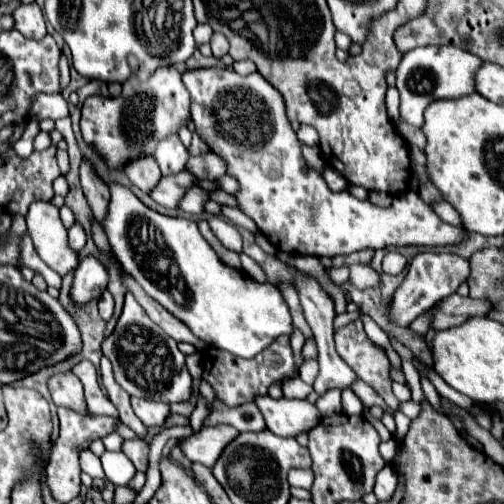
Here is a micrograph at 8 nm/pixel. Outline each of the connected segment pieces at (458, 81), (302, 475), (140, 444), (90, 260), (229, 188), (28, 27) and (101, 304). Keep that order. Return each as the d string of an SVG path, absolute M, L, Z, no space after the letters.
M418 47L408 51L402 57L402 63L396 71L396 87L400 91L400 119L410 125L420 125L420 117L432 99L456 99L468 93L474 93L476 69L484 61L458 47Z
M294 469L290 475L288 475L288 483L292 487L304 487L304 489L310 489L312 487L312 481L314 481L314 475L310 469Z
M134 439L134 441L124 441L122 451L126 457L136 465L138 471L148 469L148 443L144 439Z
M86 257L74 271L74 283L70 287L70 299L74 305L86 305L96 299L108 285L106 267L96 257Z
M229 175L216 179L215 182L220 190L223 190L229 194L234 194L239 189L239 184L236 179Z
M36 3L20 5L12 17L16 19L16 29L28 39L42 39L48 33L44 13Z
M104 291L104 293L100 295L100 299L98 299L98 309L100 309L100 315L102 315L104 321L108 321L108 319L112 317L112 313L114 313L114 299L112 299L112 295L110 295L108 291Z

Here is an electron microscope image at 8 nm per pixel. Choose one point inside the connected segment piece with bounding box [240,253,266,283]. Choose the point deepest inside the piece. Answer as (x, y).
(249, 265)

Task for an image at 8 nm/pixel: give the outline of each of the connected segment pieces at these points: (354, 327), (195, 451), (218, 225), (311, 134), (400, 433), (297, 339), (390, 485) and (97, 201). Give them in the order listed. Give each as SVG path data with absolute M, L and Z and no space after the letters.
M360 321L348 323L348 327L338 329L336 351L344 357L344 361L360 375L364 383L368 383L394 411L398 411L398 399L394 397L390 385L390 361L384 347L372 343L364 331Z
M218 425L218 427L202 427L198 433L184 437L178 441L180 451L192 463L202 463L212 467L220 457L220 451L238 435L234 427Z
M214 215L208 217L208 223L224 247L238 251L238 253L242 251L242 235L240 235L236 225L232 225L230 221L226 221L222 217L214 217Z
M302 125L296 132L296 135L302 143L306 143L310 147L316 147L318 145L318 133L312 127L308 127L308 125Z
M399 411L394 414L394 419L396 423L396 433L393 434L393 439L397 443L401 443L409 429L411 420Z
M294 327L294 331L292 331L292 335L290 335L290 339L292 339L292 349L294 349L294 359L296 362L296 369L299 370L303 363L303 359L301 356L302 345L304 345L304 333L298 329L298 327Z
M386 464L385 467L376 476L373 493L380 502L389 501L396 490L398 475L394 467Z
M82 161L80 165L80 181L82 181L82 189L84 189L84 195L86 195L86 201L94 213L94 217L102 223L104 221L104 215L108 211L108 199L110 199L110 191L108 191L108 185L102 183L88 161Z

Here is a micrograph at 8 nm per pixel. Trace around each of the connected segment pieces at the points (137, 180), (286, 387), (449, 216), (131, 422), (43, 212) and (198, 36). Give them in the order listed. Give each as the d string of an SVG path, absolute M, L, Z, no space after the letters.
M144 157L144 159L128 163L124 173L128 175L130 183L144 193L150 193L162 179L158 163L154 161L154 157Z
M296 377L292 381L284 381L282 391L284 391L284 397L288 399L306 399L312 393L312 385L306 385L302 379Z
M446 201L432 205L434 212L444 221L455 226L462 226L458 212Z
M102 355L100 373L102 373L102 385L106 387L110 401L112 401L114 407L118 409L118 415L120 415L122 423L128 425L130 429L134 429L140 437L144 437L144 435L146 435L146 427L144 427L144 423L134 415L134 411L132 411L132 407L130 407L130 395L116 383L116 379L114 379L114 375L112 375L112 365L110 365L110 361L106 359L106 355Z
M36 201L28 207L28 232L40 259L60 275L76 267L78 255L68 247L66 229L60 221L58 209L48 201Z
M198 24L193 31L193 35L196 42L208 43L213 35L213 30L208 24Z

